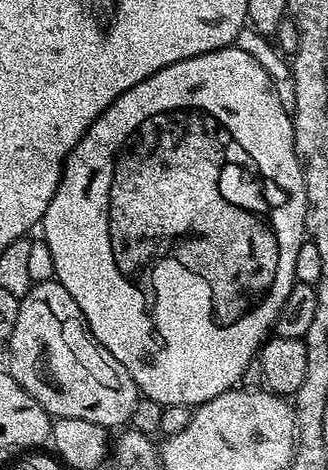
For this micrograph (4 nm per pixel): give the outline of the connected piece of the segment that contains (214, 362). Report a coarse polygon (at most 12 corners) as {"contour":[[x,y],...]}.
{"contour":[[235,46],[85,131],[54,277],[161,405],[241,384],[307,190]]}

